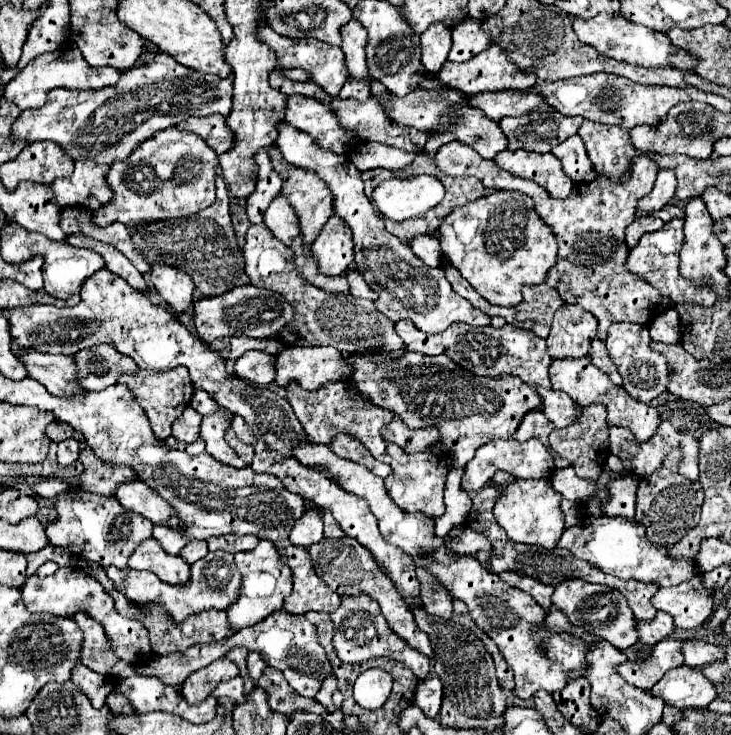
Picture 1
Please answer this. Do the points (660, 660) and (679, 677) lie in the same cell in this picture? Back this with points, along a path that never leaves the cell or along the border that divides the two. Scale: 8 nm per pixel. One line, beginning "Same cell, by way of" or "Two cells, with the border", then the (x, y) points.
Two cells, with the border (650, 692), (650, 690), (663, 678), (663, 675), (665, 675), (667, 671), (673, 670), (675, 669), (675, 667), (682, 667), (684, 664)

